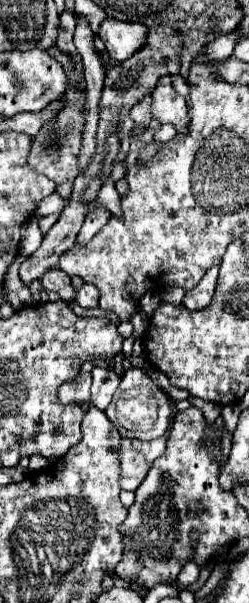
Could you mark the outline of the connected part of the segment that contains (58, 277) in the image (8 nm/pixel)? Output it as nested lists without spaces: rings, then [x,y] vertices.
[[[50,269],[48,273],[44,273],[40,283],[46,291],[56,291],[60,295],[60,299],[66,303],[72,303],[76,299],[76,289],[72,287],[70,277],[60,269]]]

